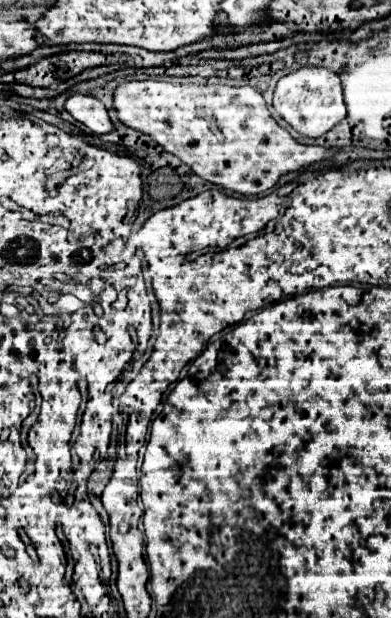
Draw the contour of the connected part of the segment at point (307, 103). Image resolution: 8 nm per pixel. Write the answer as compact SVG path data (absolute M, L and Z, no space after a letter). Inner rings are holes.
M303 66L277 82L273 108L299 134L325 134L333 128L333 124L339 124L347 114L339 76L327 68L313 66Z

